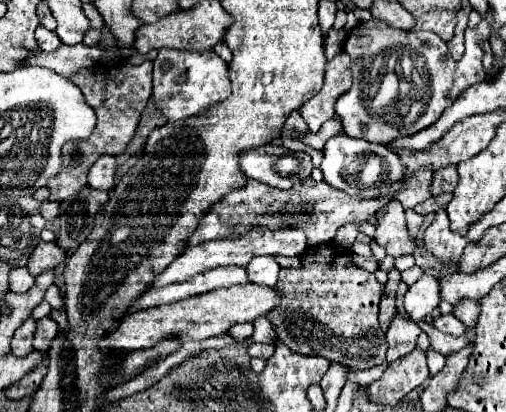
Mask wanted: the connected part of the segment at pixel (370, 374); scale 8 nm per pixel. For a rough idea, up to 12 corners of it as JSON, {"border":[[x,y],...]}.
{"border":[[387,361],[367,370],[350,369],[346,380],[359,385],[378,380],[387,369]]}

